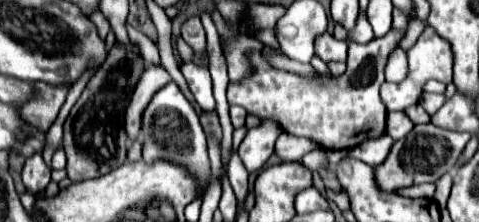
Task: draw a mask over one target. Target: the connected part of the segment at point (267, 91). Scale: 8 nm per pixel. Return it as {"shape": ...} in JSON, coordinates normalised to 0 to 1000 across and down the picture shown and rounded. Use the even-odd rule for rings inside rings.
{"shape":[[[812,140],[795,176],[779,176],[762,203],[729,194],[724,311],[716,338],[633,347],[591,311],[570,311],[541,239],[520,239],[532,302],[532,338],[499,374],[478,374],[478,473],[511,482],[516,509],[541,536],[578,536],[595,599],[641,617],[674,671],[729,671],[766,626],[804,608],[804,473],[791,446],[791,392],[804,365],[800,311],[812,239],[833,203],[841,140]]]}

